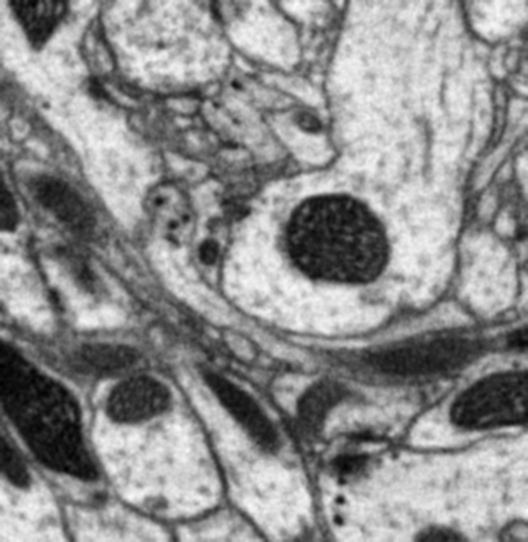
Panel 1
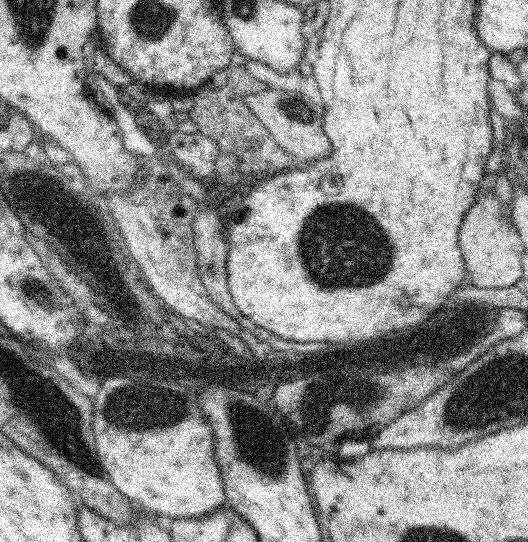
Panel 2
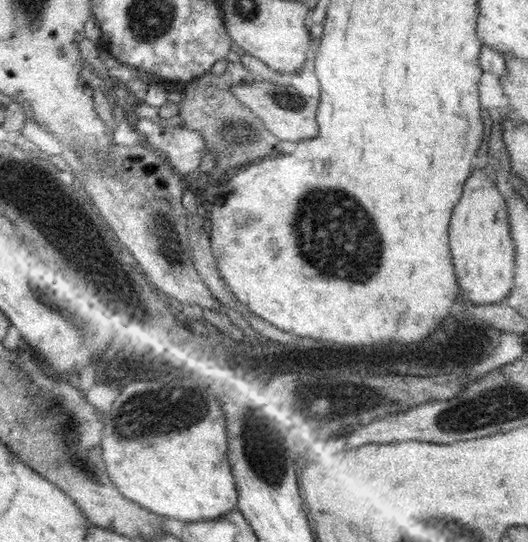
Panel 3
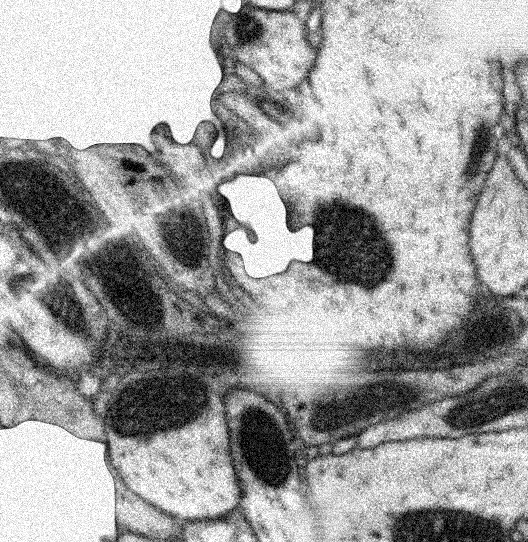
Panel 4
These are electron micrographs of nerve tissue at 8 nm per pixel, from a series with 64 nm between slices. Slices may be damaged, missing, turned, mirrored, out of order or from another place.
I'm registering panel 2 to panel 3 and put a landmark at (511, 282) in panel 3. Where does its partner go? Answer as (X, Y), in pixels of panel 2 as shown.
(521, 269)

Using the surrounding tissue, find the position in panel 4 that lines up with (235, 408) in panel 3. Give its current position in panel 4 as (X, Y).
(232, 401)

